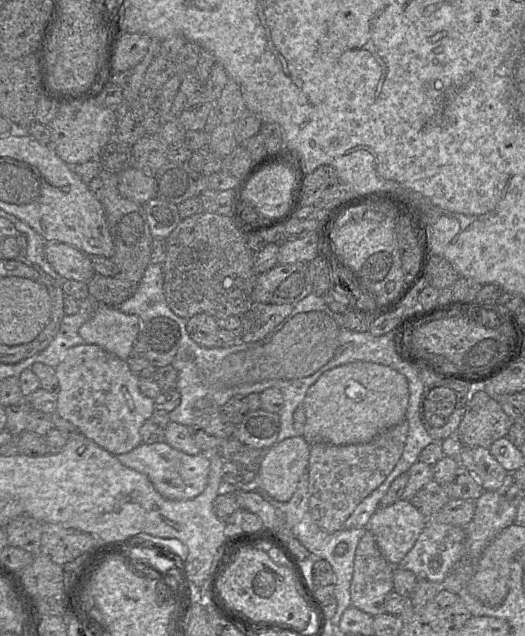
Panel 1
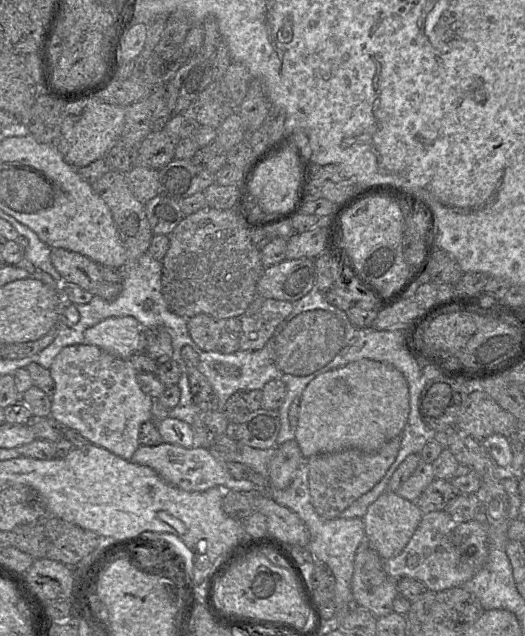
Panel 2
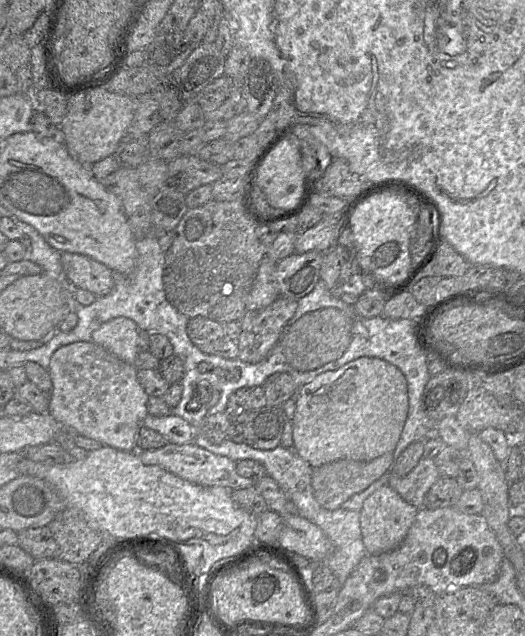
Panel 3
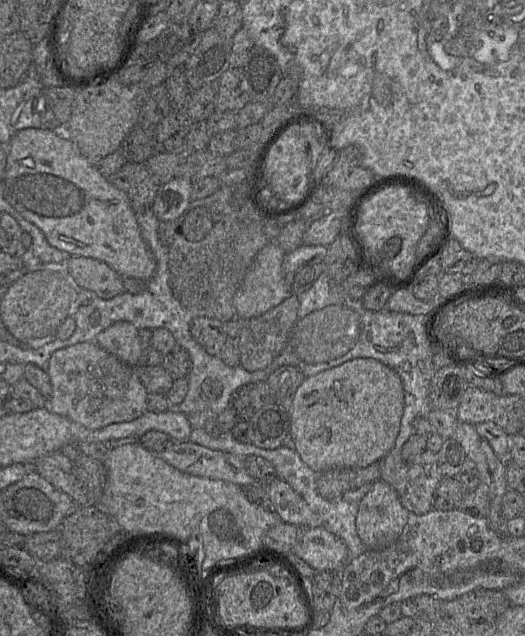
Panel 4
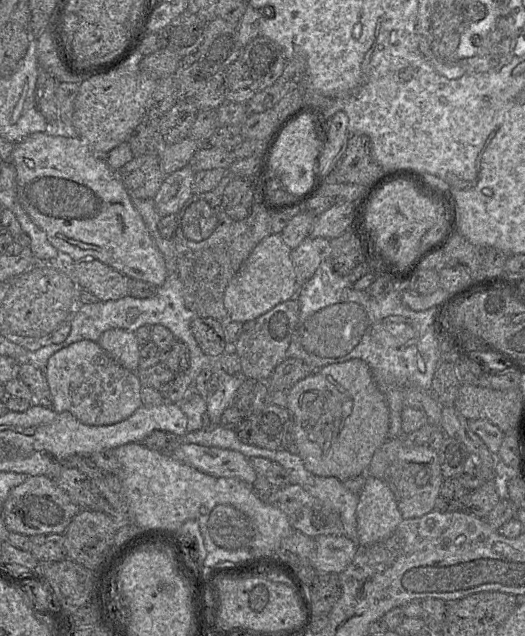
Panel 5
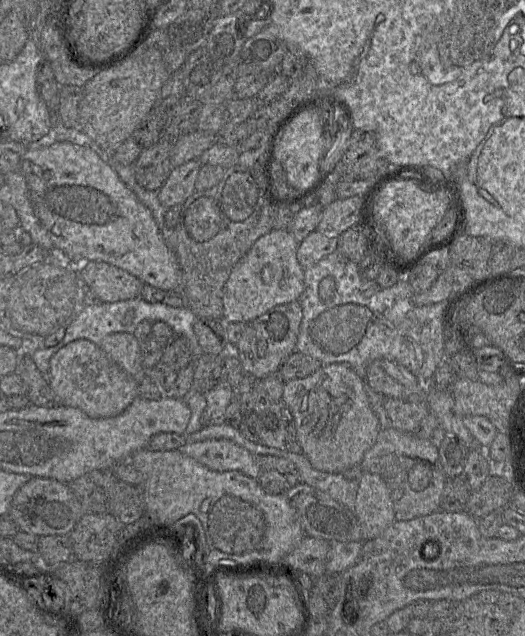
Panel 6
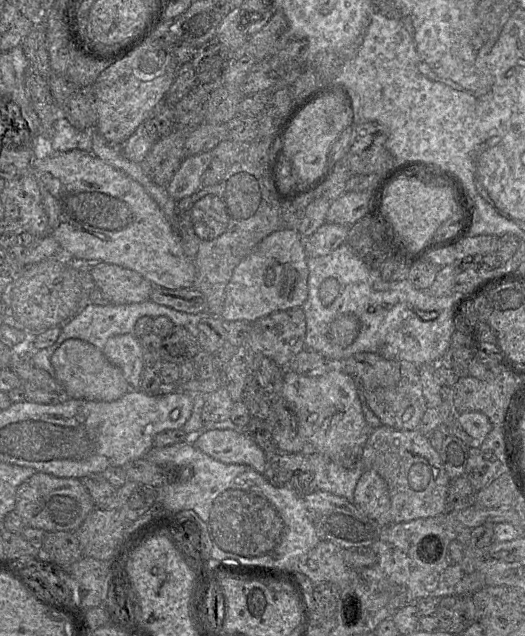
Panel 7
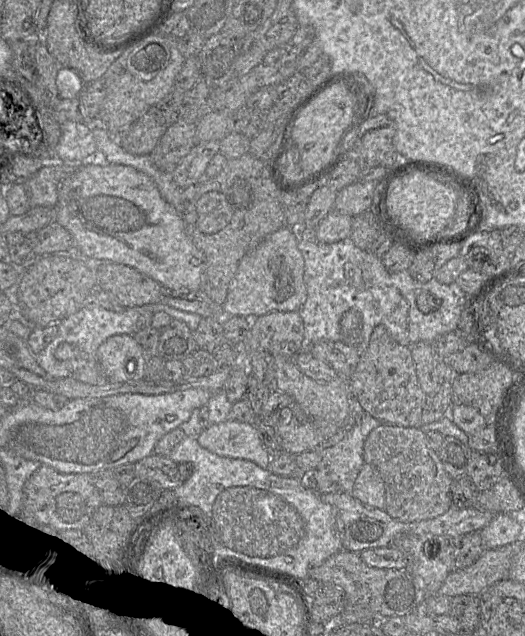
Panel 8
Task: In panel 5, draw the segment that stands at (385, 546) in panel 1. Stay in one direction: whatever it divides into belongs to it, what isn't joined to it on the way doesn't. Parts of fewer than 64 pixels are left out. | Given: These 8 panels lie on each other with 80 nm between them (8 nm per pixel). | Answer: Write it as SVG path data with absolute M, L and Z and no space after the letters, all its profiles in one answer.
M366 476L356 509L359 545L371 545L388 539L403 517L395 496L381 479Z

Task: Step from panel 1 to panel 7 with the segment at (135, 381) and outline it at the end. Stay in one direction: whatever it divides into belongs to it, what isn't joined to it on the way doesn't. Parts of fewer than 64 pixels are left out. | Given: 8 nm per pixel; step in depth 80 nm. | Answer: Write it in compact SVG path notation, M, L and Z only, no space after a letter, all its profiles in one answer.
M81 339L65 340L53 353L51 363L54 377L62 384L67 398L111 402L132 389L122 370L112 364L101 349Z

